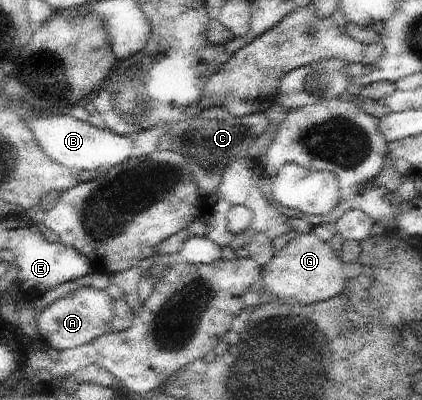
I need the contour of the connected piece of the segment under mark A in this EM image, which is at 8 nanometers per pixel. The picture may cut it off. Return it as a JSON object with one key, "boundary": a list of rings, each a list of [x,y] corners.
{"boundary":[[[79,286],[64,298],[59,298],[39,311],[38,330],[45,347],[68,350],[106,334],[114,316],[114,299],[106,289]]]}

